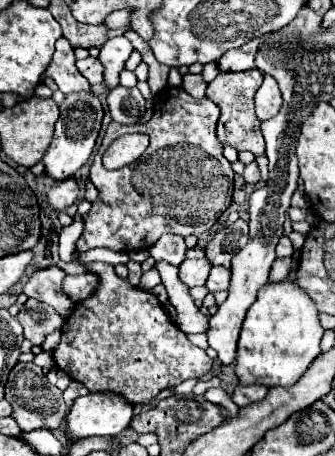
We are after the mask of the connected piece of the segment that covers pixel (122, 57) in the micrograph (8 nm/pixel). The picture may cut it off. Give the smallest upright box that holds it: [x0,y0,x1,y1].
[99,36,133,88]

